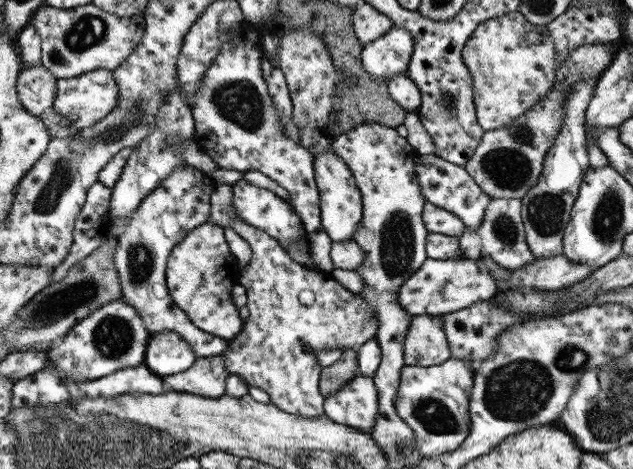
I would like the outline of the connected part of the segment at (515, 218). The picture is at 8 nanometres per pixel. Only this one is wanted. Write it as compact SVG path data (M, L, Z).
M492 198L490 204L486 207L484 220L477 230L472 232L465 229L464 234L458 237L460 248L464 251L465 257L477 260L481 251L484 251L493 261L508 269L533 263L537 257L531 253L525 241L521 206L522 201L519 198Z

